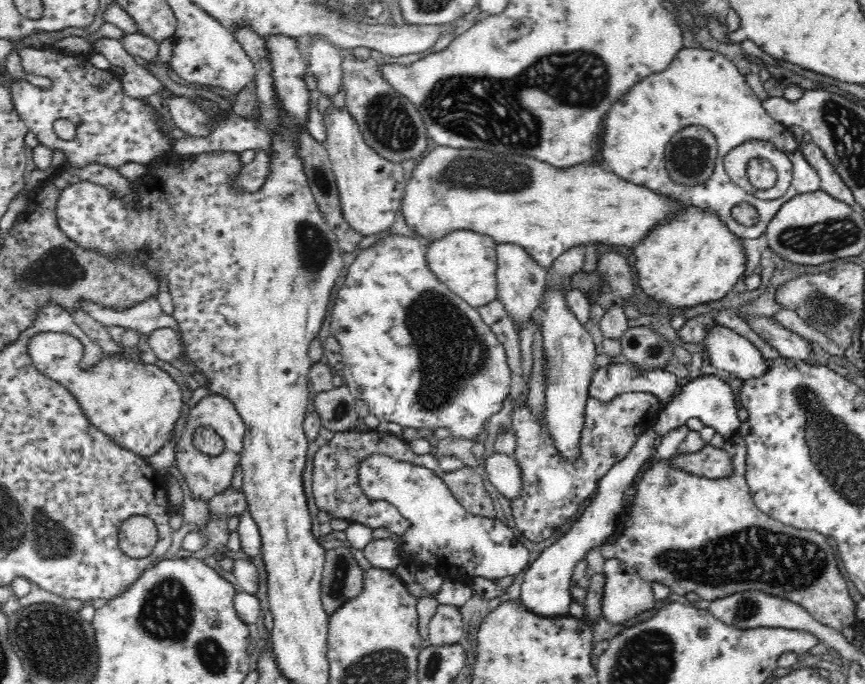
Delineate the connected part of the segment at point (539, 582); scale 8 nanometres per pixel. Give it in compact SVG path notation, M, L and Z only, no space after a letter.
M649 429L634 444L632 451L628 453L619 463L609 470L598 482L594 498L586 506L581 516L576 515L577 520L572 528L558 538L555 544L546 548L534 562L528 564L524 575L519 601L528 611L543 617L564 617L569 615L569 606L574 601L570 595L570 577L574 566L585 561L586 552L591 548L602 545L614 532L620 523L620 516L625 510L624 492L633 482L633 477L638 473L640 466L657 452L661 444L661 436Z

